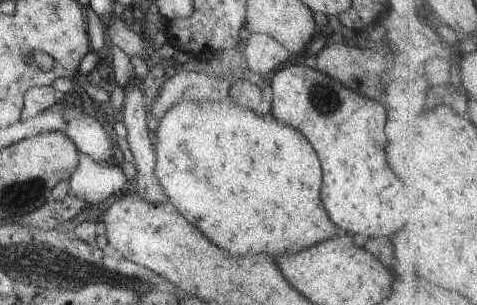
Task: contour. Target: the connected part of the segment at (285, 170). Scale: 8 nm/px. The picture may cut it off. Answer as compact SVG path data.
M232 96L213 103L175 103L158 123L156 175L169 202L213 244L233 256L263 253L275 258L285 253L300 253L313 244L342 233L329 220L327 209L319 198L319 158L313 146L297 129L284 125L270 113L258 115L251 108L234 102Z

